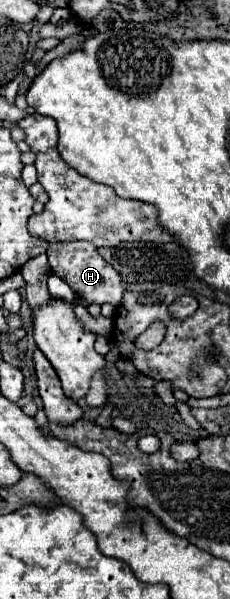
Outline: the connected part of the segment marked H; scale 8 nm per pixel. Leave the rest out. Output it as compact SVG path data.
M68 242L68 244L50 244L48 264L54 276L62 278L86 304L112 304L118 308L122 304L122 296L128 290L128 282L100 256L98 248L90 242Z

